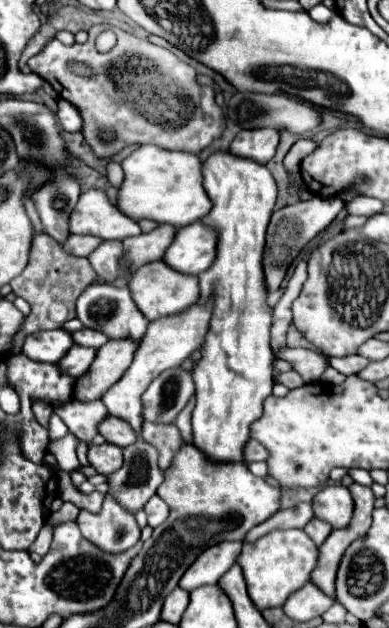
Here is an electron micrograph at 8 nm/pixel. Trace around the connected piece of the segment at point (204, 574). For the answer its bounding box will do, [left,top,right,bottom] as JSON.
[180,542,242,592]

